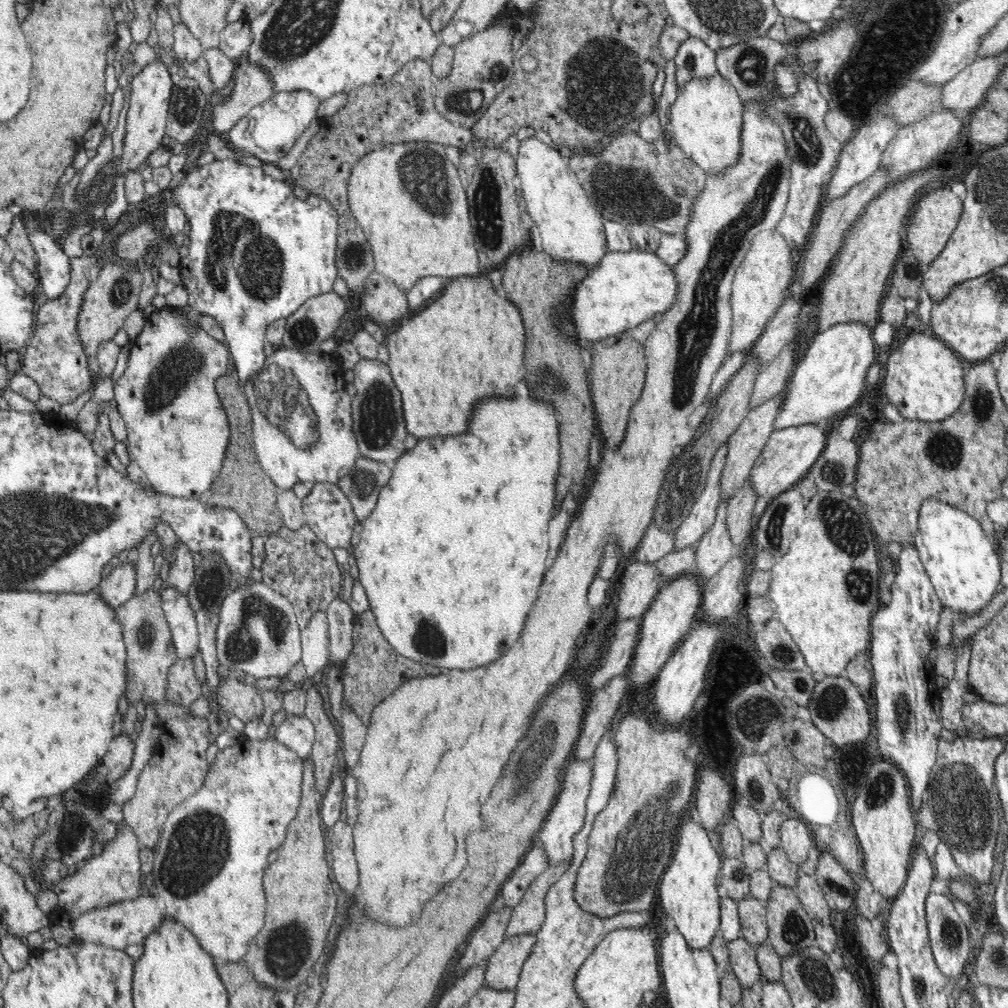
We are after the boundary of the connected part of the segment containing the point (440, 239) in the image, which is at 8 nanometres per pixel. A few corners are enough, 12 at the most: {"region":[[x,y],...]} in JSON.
{"region":[[446,148],[373,149],[348,202],[406,294],[481,274]]}

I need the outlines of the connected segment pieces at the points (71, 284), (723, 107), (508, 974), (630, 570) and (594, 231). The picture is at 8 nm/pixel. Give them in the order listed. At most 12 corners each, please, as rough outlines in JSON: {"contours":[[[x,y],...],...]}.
{"contours":[[[70,257],[39,307],[19,373],[77,403],[94,384],[77,318],[98,257]],[[719,73],[678,86],[668,122],[707,176],[738,164],[742,103]],[[536,933],[508,937],[485,962],[484,987],[513,990]],[[654,563],[622,570],[616,619],[638,619],[662,587]],[[535,136],[515,173],[542,248],[591,271],[604,218],[567,159]]]}

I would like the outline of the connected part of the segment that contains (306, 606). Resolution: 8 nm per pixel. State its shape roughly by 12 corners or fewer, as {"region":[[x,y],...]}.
{"region":[[307,523],[265,542],[264,584],[300,629],[342,596],[342,567]]}

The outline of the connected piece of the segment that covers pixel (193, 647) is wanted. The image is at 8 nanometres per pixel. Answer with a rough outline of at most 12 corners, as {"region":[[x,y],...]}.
{"region":[[171,585],[161,597],[177,658],[194,659],[199,636],[187,595]]}

